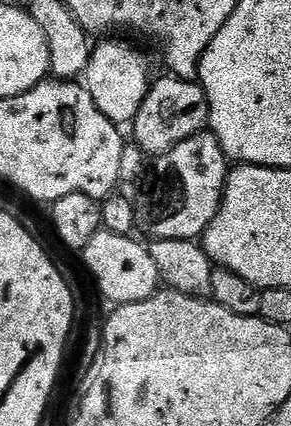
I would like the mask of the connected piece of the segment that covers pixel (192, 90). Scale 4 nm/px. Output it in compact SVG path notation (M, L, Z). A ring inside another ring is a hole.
M167 76L151 83L138 116L130 123L130 130L136 133L136 142L148 156L165 154L171 146L201 133L208 126L208 101L199 81Z

